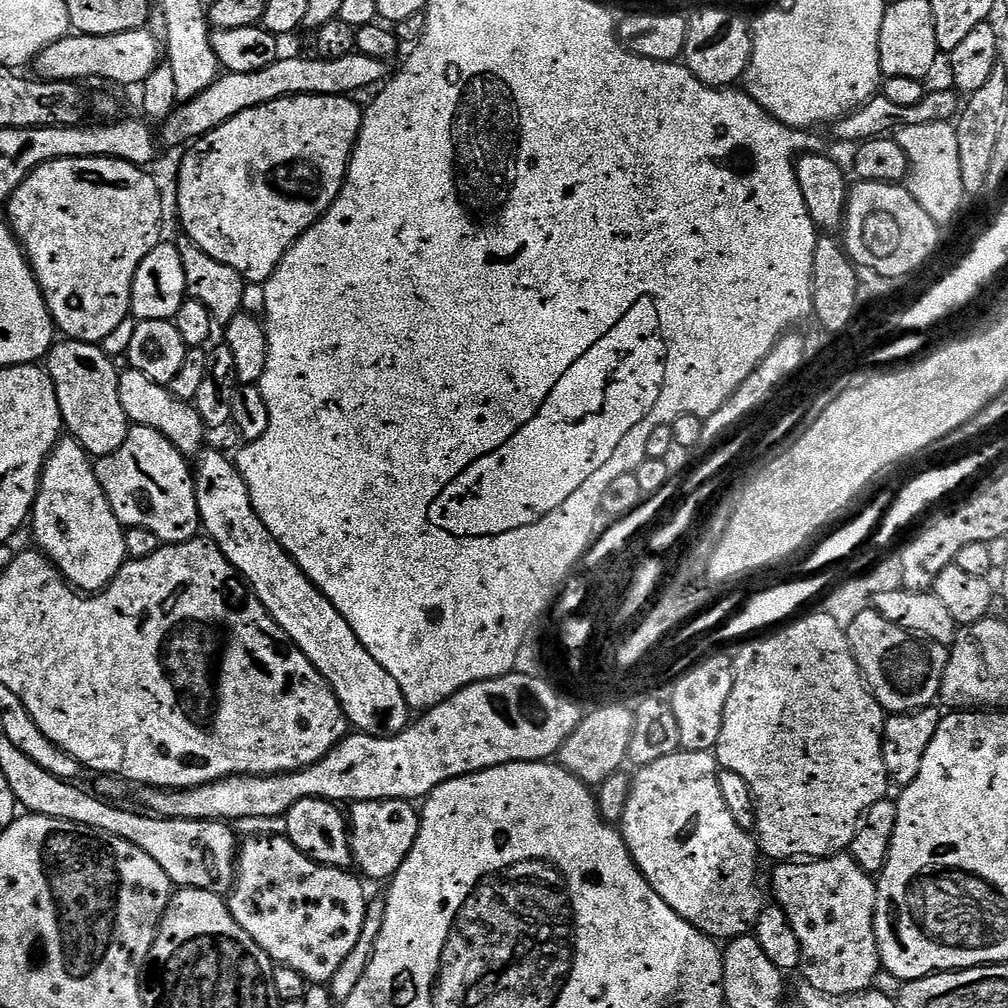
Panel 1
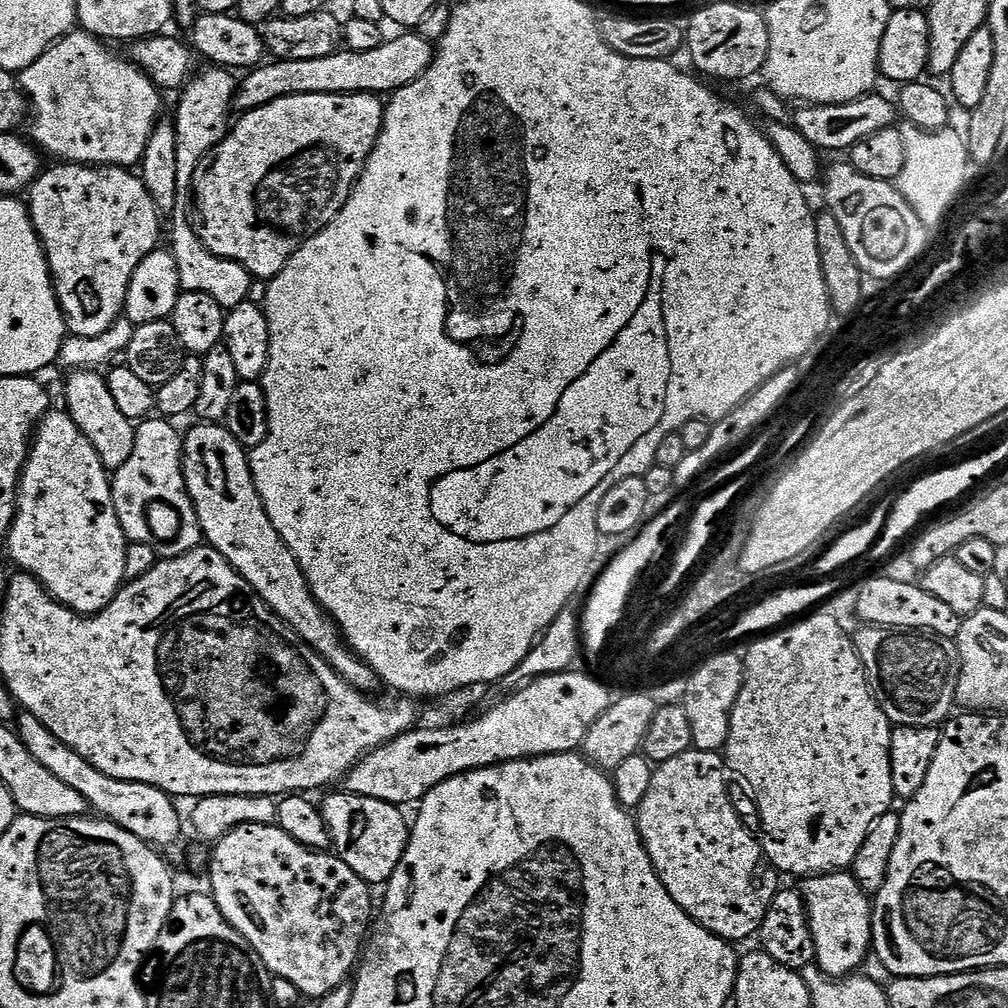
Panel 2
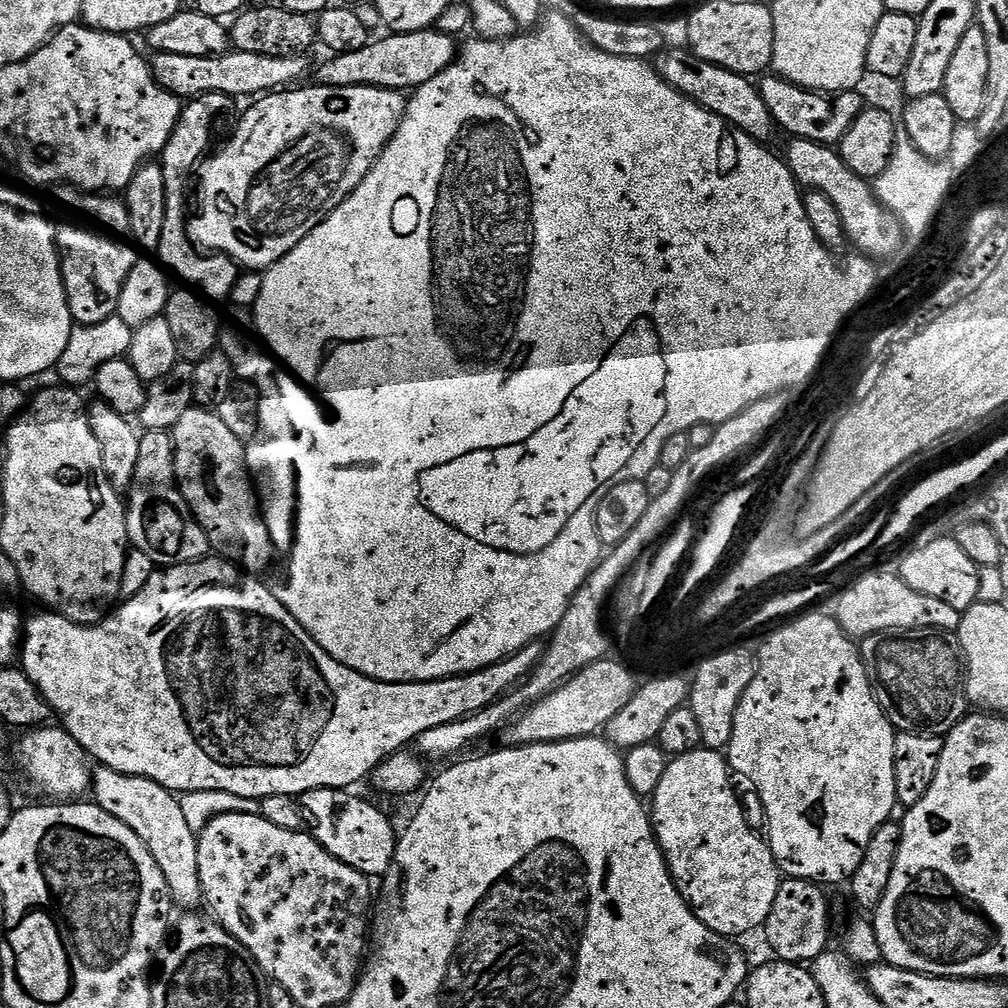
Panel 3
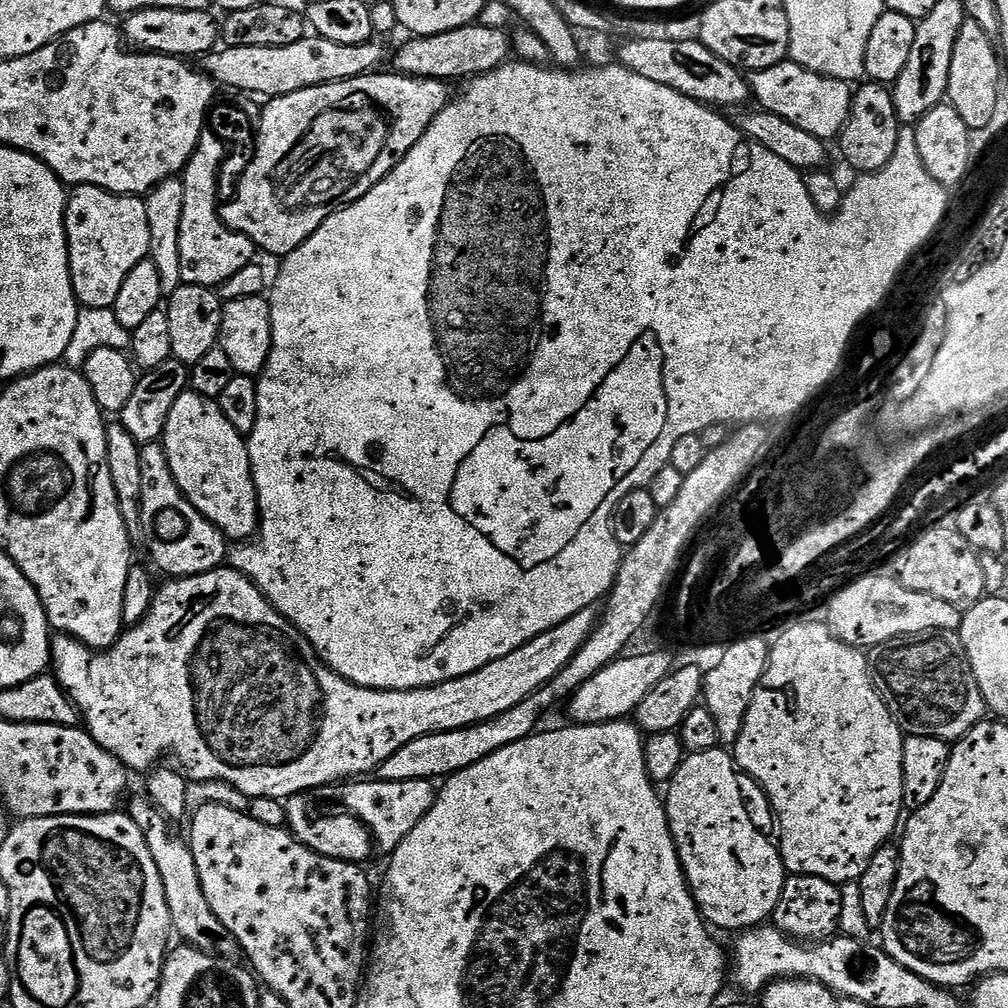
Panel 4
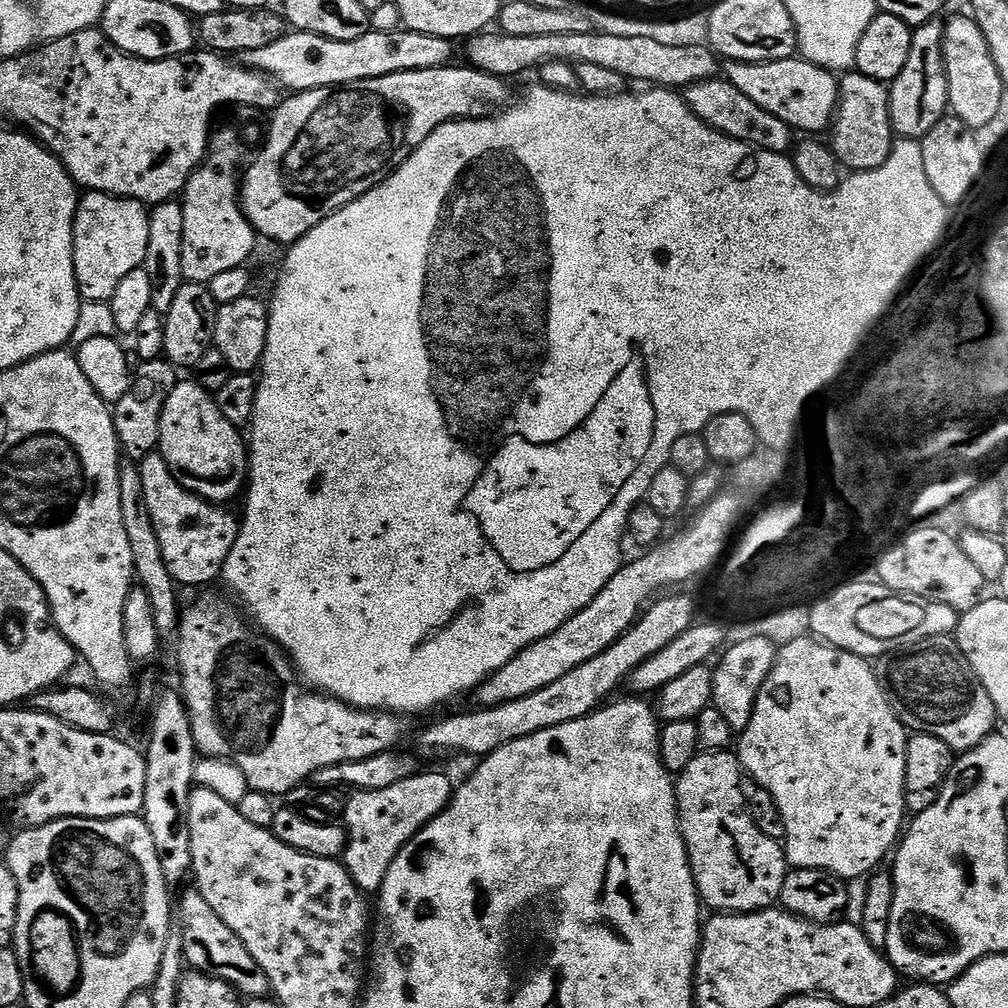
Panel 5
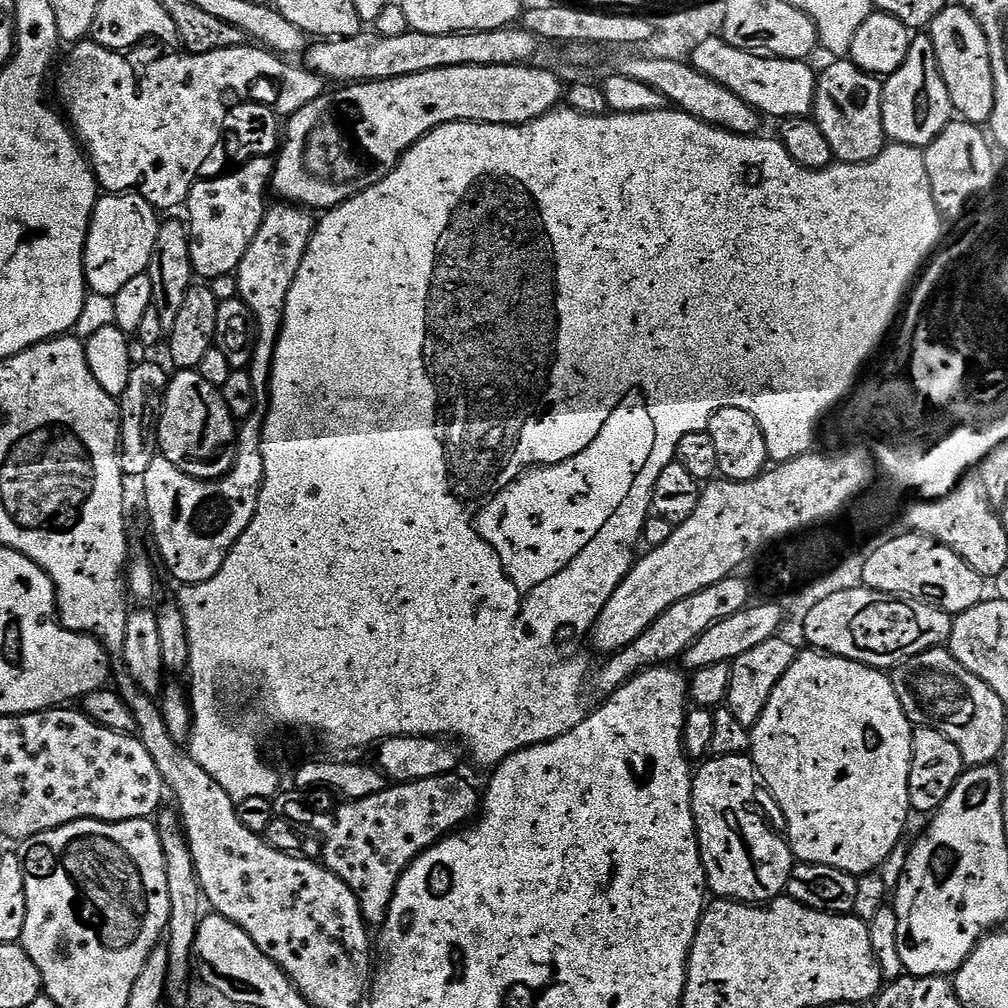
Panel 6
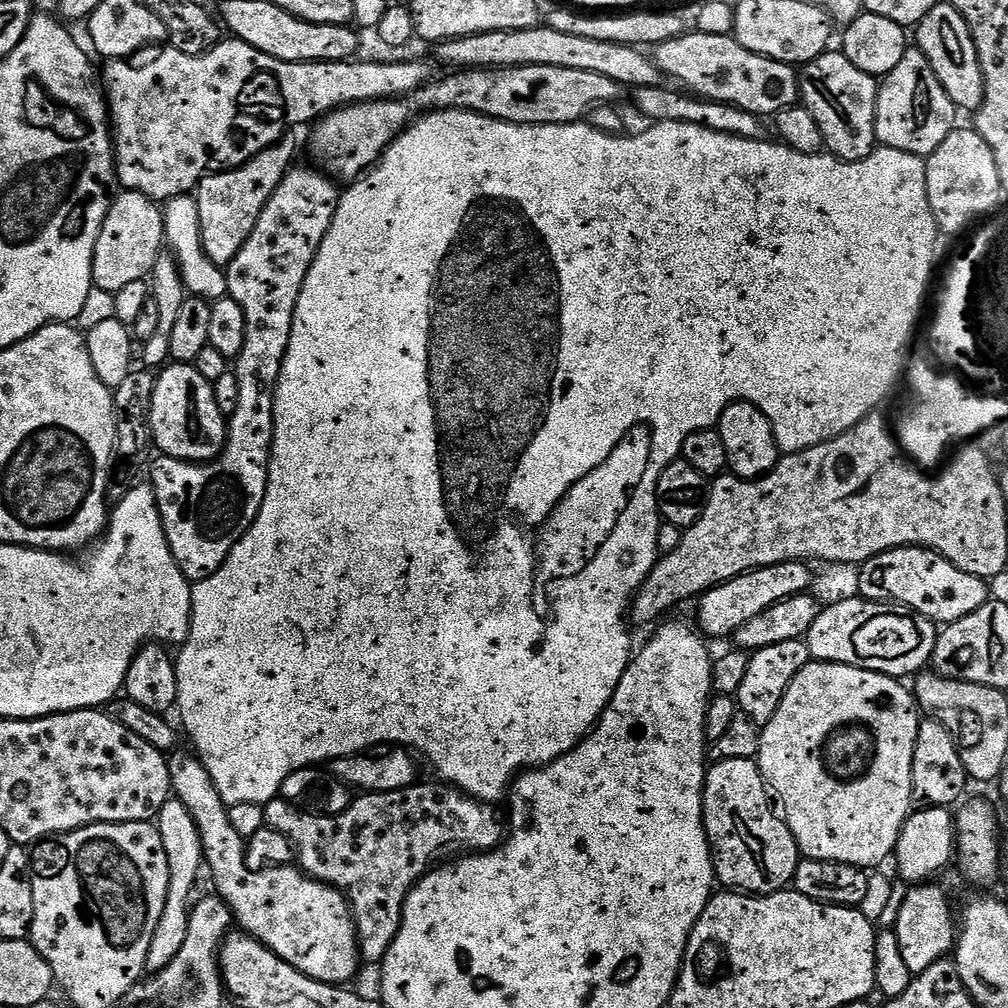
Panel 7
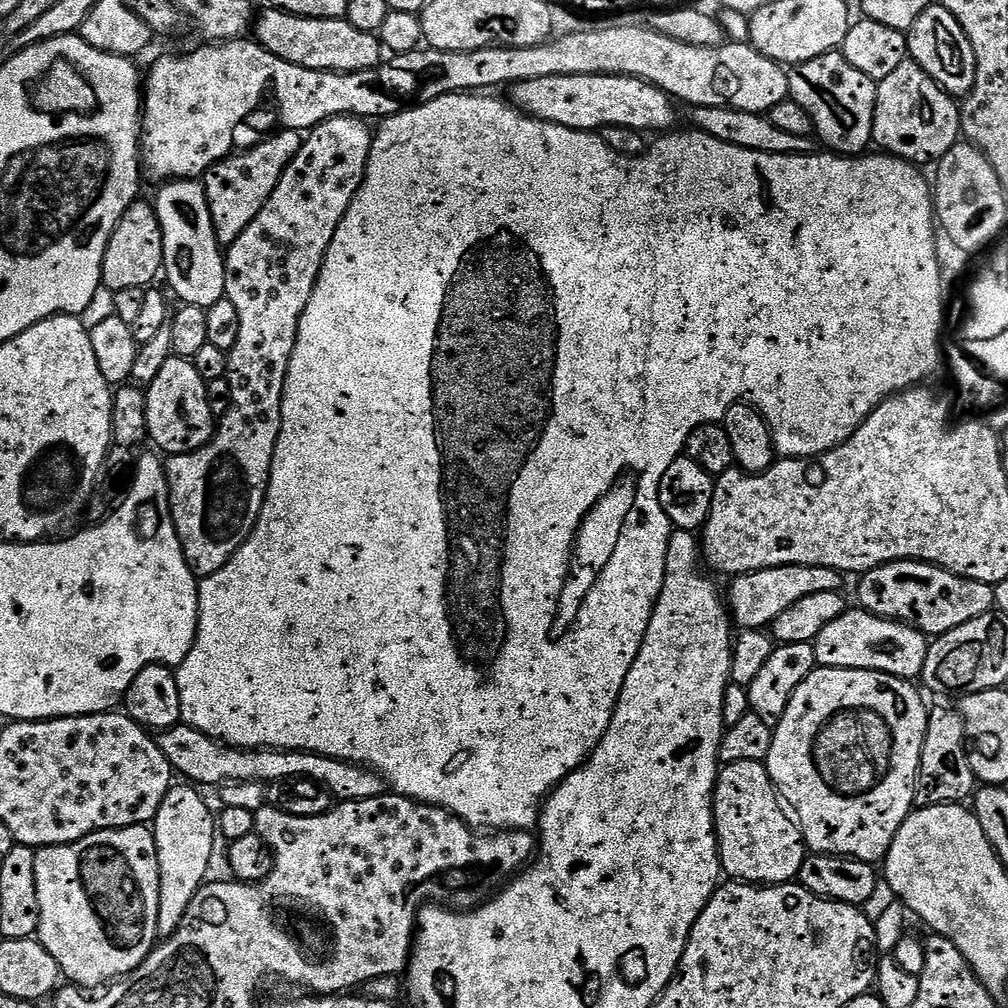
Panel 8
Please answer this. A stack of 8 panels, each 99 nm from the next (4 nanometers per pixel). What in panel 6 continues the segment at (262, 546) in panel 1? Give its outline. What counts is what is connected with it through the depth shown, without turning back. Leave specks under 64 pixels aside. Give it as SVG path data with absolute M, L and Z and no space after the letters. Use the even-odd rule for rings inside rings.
M180 370L175 373L168 381L168 389L164 395L164 404L160 407L160 423L158 425L158 452L159 455L170 458L170 462L174 462L174 466L178 466L178 470L182 470L182 474L193 476L199 480L221 480L231 469L232 463L236 461L236 446L238 443L238 424L233 420L230 410L224 401L223 391L214 386L210 386L210 382L206 382L206 378L202 378L199 370Z

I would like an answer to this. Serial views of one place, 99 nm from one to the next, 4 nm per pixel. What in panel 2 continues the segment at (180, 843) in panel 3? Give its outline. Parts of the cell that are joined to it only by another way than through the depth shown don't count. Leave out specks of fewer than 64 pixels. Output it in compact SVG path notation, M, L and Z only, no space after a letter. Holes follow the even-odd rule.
M23 710L17 711L14 717L14 731L22 746L26 746L26 750L30 750L30 755L39 764L46 766L46 770L50 770L54 778L66 782L71 788L78 790L82 798L86 798L89 809L97 817L117 824L122 830L134 834L139 840L144 840L160 850L170 847L179 838L180 812L176 809L177 801L168 793L149 784L119 780L110 778L110 774L102 774L102 770L90 766L90 762L86 762L82 754L70 750L70 746L66 746L62 738L50 734L50 730L46 730L46 726L42 726L42 722L34 718L34 714Z

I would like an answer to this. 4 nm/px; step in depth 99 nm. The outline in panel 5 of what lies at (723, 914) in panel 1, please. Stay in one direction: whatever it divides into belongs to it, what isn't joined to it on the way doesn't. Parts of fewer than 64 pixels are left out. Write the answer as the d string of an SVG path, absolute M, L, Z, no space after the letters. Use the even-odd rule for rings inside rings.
M701 751L694 762L690 762L690 766L686 766L686 770L682 770L674 780L680 833L688 851L696 892L701 901L707 907L709 904L713 908L711 911L716 914L760 912L763 908L773 907L779 901L782 882L790 871L781 841L771 840L752 821L752 816L744 805L744 788L740 785L740 776L742 777L742 769L739 759L731 751Z

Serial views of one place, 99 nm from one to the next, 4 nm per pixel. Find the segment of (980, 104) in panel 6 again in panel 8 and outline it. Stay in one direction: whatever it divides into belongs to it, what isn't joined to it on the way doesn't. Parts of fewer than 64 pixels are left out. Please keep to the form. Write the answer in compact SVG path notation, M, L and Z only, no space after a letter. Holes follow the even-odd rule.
M934 2L914 22L914 26L908 29L908 54L916 61L916 65L930 78L934 78L937 84L953 98L963 98L972 91L974 78L976 77L976 59L974 50L962 30L958 26L958 18L950 14L940 3Z

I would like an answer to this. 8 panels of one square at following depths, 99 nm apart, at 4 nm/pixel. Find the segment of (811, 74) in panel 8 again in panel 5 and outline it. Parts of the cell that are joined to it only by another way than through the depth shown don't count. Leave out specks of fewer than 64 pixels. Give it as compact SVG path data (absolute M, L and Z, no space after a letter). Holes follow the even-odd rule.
M849 70L839 77L840 103L830 125L830 147L836 159L852 172L869 172L890 158L894 143L892 130L892 97L885 81Z

